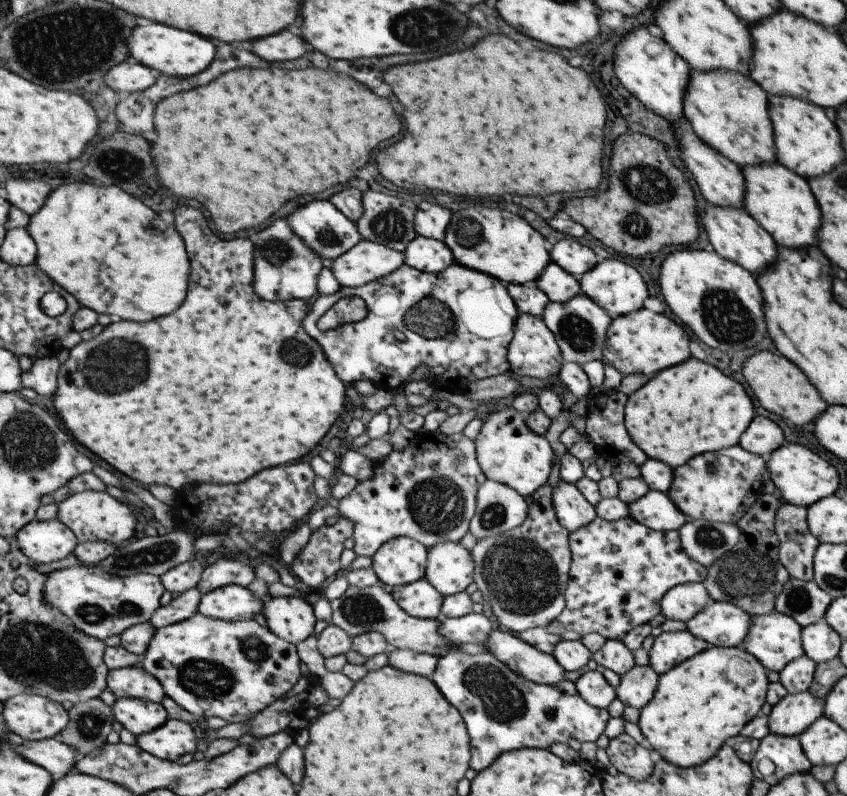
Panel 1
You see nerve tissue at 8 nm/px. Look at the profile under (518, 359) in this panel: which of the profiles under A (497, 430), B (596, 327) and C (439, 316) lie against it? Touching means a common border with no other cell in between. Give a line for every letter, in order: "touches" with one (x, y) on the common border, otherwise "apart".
A: apart
B: touches (553, 338)
C: touches (508, 342)

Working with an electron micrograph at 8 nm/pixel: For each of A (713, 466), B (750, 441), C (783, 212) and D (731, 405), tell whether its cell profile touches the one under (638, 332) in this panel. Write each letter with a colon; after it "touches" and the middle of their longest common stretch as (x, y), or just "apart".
A: apart
B: apart
C: apart
D: touches (669, 366)

